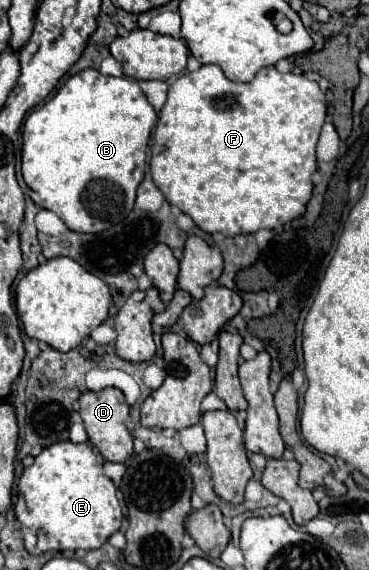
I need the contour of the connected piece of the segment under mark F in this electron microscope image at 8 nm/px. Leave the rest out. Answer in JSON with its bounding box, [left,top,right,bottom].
[151,66,325,236]

